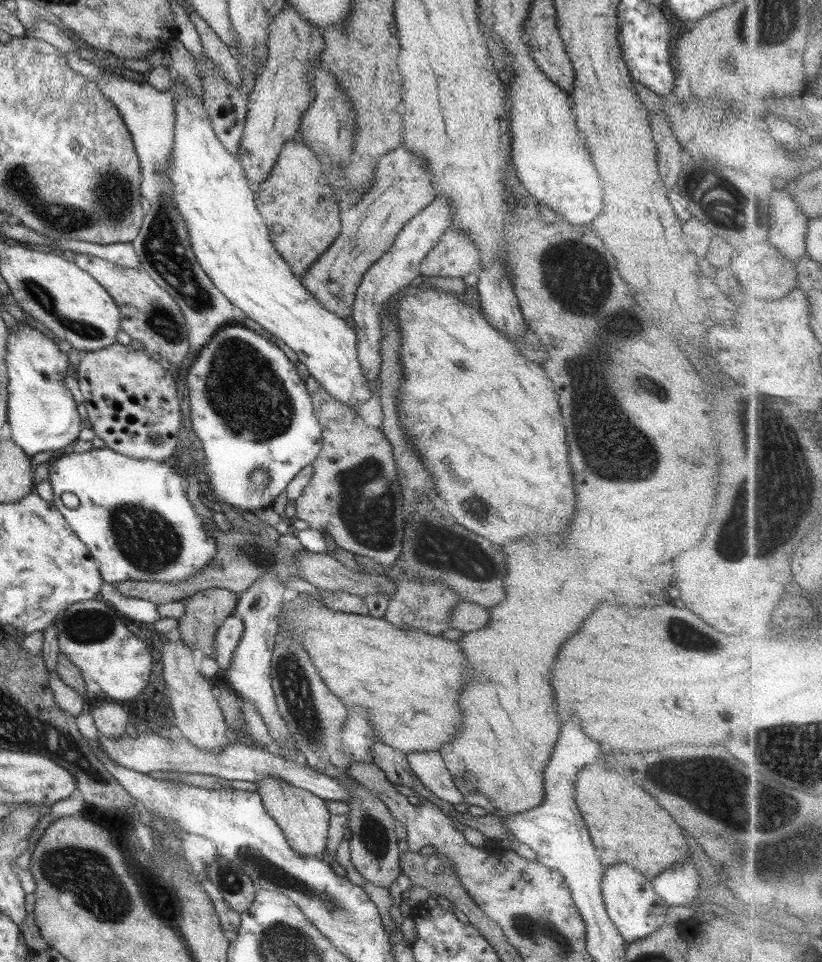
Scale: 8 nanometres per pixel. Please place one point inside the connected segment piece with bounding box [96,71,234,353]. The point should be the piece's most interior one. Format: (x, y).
(162, 245)

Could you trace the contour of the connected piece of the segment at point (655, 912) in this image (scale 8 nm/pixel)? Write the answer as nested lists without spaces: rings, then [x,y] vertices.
[[[629,864],[605,867],[601,880],[602,899],[610,920],[627,943],[644,938],[666,924],[667,903],[656,894],[652,881]]]

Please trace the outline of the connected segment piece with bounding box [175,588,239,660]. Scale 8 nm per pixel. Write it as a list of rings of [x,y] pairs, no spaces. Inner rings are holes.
[[[207,588],[206,590],[197,592],[194,596],[183,599],[184,614],[177,620],[178,627],[176,634],[189,647],[200,649],[206,656],[207,660],[215,659],[215,648],[213,640],[220,625],[230,615],[234,614],[235,606],[239,595],[235,592],[221,588]]]

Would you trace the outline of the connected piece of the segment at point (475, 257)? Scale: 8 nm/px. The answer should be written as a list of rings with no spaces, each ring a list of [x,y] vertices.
[[[449,227],[440,242],[420,263],[421,276],[463,278],[466,274],[478,274],[480,253],[473,238]]]

